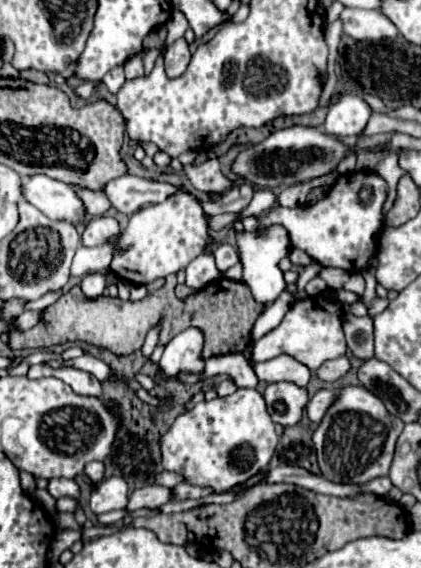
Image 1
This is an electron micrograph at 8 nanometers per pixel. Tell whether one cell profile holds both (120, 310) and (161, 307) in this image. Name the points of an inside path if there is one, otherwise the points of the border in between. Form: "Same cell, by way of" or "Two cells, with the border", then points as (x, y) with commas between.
Same cell, by way of (139, 315)

